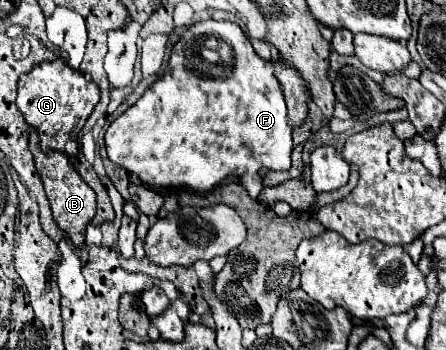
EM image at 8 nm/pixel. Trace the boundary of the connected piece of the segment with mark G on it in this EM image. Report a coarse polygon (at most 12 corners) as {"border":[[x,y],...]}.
{"border":[[64,59],[18,81],[42,149],[80,153],[100,89]]}

